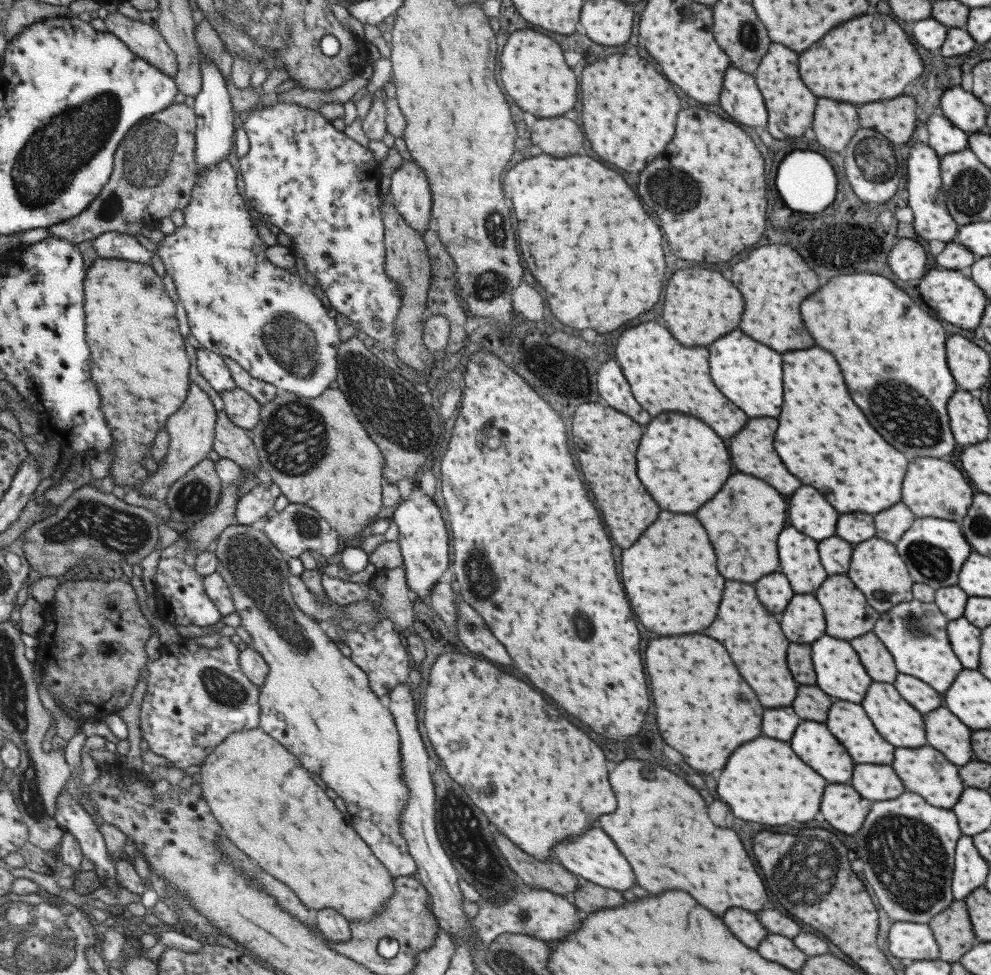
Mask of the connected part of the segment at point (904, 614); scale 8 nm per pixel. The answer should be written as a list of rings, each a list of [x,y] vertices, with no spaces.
[[[912,598],[883,611],[873,626],[873,634],[893,656],[897,672],[915,676],[941,694],[961,670],[961,663],[953,654],[946,635],[947,623],[946,616],[933,601],[921,602]]]

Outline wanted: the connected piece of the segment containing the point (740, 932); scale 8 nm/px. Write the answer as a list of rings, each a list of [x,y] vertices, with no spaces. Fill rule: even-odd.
[[[729,908],[727,912],[723,912],[721,920],[723,924],[727,924],[733,936],[747,944],[749,948],[755,948],[767,936],[767,930],[757,922],[755,914],[745,912],[741,908]]]

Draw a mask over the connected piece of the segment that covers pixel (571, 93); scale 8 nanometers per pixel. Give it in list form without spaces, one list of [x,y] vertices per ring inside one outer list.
[[[515,30],[507,38],[499,54],[499,80],[513,102],[537,118],[561,116],[575,104],[575,74],[563,62],[559,44],[533,30]]]

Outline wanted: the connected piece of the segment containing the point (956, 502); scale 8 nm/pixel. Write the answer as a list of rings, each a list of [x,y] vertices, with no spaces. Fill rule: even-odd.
[[[913,458],[907,466],[903,484],[901,484],[901,502],[919,518],[919,516],[937,517],[943,520],[961,520],[971,504],[971,488],[963,474],[949,462],[935,458]]]

